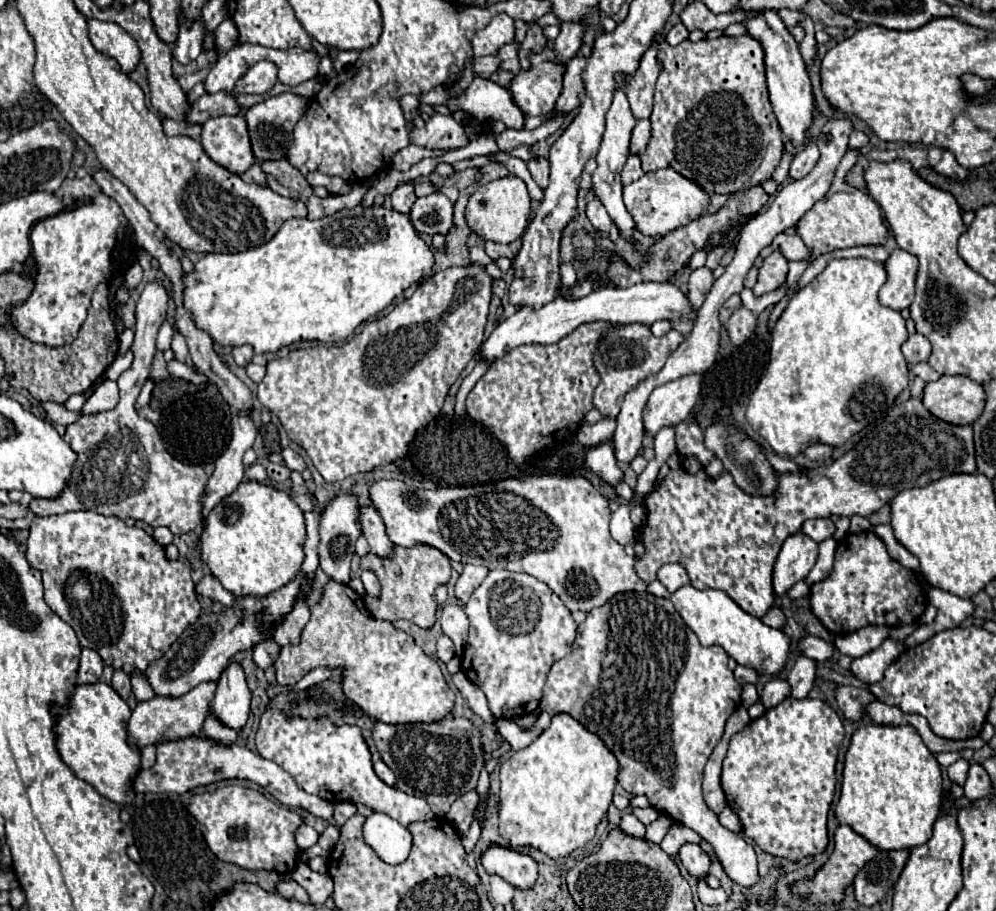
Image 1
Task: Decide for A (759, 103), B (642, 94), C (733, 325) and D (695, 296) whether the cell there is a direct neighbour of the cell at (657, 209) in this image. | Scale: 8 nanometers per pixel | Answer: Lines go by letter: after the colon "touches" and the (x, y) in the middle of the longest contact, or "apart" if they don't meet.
A: touches (683, 177)
B: apart
C: apart
D: apart

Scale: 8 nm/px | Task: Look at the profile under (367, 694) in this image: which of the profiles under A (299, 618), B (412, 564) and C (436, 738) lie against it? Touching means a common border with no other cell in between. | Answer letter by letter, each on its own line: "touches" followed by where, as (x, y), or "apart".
A: touches (301, 633)
B: touches (373, 615)
C: touches (411, 722)

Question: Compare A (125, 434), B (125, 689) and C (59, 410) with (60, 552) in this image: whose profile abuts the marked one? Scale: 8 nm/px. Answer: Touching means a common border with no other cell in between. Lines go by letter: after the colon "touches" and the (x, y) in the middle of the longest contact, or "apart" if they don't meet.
A: touches (84, 509)
B: touches (123, 671)
C: apart

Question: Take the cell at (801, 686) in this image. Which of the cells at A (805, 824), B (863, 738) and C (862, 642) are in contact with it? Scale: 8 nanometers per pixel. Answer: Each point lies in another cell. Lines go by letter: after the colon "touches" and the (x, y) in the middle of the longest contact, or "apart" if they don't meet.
A: touches (798, 697)
B: apart
C: apart

